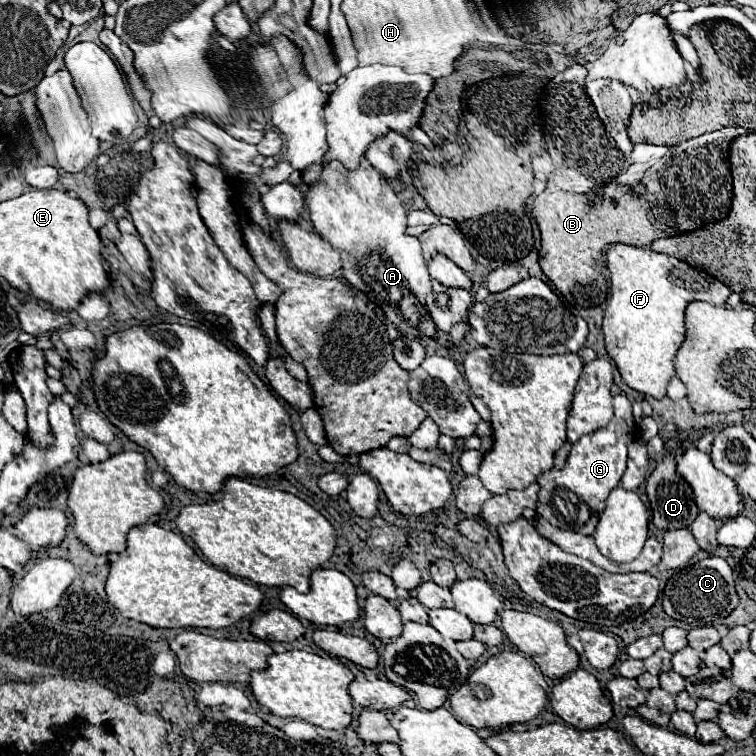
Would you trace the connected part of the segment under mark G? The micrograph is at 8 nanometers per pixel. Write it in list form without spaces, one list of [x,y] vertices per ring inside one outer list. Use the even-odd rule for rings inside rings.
[[[617,394],[613,400],[613,406],[615,406],[615,416],[613,416],[611,424],[607,424],[605,428],[599,428],[597,432],[581,436],[573,444],[573,450],[571,450],[563,470],[553,468],[553,470],[541,474],[537,480],[541,486],[537,506],[543,502],[551,502],[551,498],[555,498],[555,502],[551,502],[553,518],[545,516],[545,520],[549,520],[557,528],[569,528],[569,530],[591,536],[597,528],[599,514],[605,510],[605,500],[607,500],[609,492],[613,488],[617,488],[621,482],[621,476],[627,468],[625,466],[627,446],[635,440],[637,424],[633,420],[631,402],[625,396]]]

